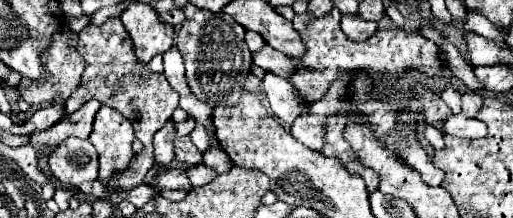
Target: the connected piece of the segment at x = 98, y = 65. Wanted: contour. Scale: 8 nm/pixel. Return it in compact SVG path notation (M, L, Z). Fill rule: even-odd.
M111 18L101 26L85 26L79 34L79 54L85 60L85 74L83 74L83 90L75 90L71 98L65 102L65 114L73 114L85 102L97 98L103 104L119 110L125 118L131 120L137 138L143 142L143 152L131 160L131 170L127 174L119 174L115 182L109 182L111 190L127 190L135 188L143 182L145 174L153 168L153 136L157 130L163 128L165 122L171 120L173 110L179 106L179 94L169 86L163 74L151 72L147 66L139 66L135 62L131 36L127 34L123 22L119 18Z

